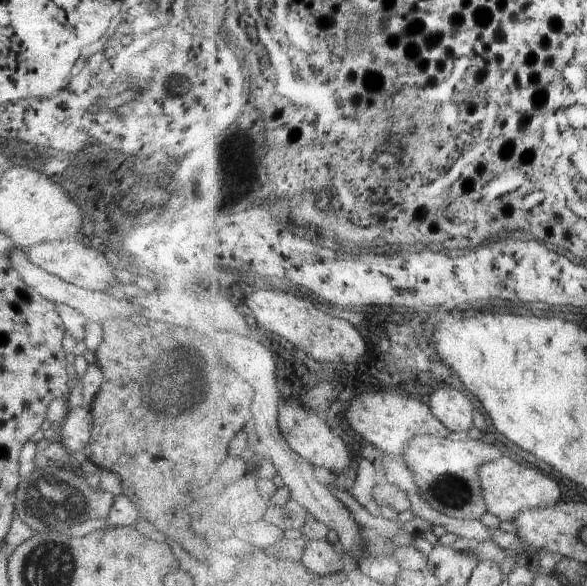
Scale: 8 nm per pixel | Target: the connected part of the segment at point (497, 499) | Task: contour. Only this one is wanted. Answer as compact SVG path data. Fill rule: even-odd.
M502 457L502 459L482 465L480 475L484 497L489 506L488 512L504 521L516 523L520 519L520 513L524 513L526 509L552 507L562 499L560 485L556 481L552 481L552 477L544 475L542 471L538 471L534 467L520 465L510 457Z

